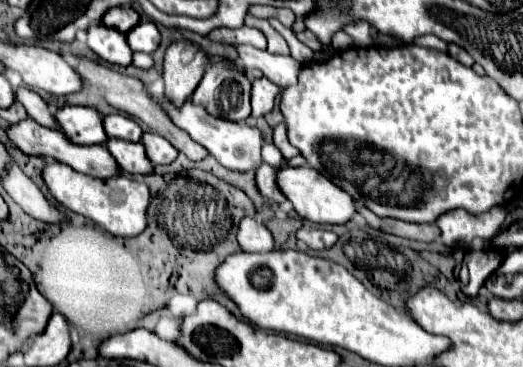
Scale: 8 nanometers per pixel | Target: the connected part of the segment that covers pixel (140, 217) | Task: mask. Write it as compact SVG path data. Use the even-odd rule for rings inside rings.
M47 161L41 171L41 177L49 193L57 199L57 203L61 203L65 209L73 213L79 213L95 221L101 229L105 229L111 235L133 237L133 235L139 235L147 225L145 209L151 201L151 193L147 185L141 179L135 179L133 175L119 173L117 177L95 179L95 177L77 173L59 161Z

